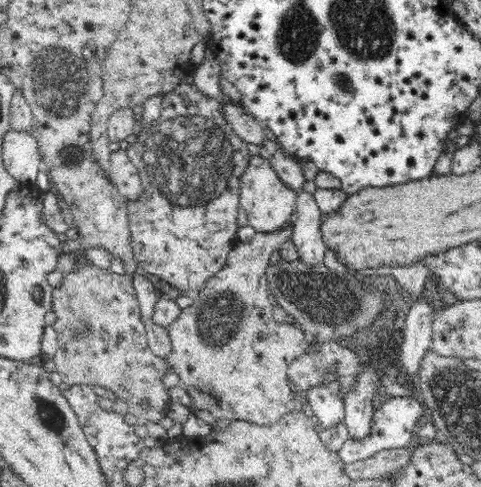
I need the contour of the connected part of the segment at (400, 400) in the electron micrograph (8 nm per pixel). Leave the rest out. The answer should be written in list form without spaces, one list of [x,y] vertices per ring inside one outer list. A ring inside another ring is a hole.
[[[418,396],[392,397],[381,407],[375,409],[370,434],[362,439],[362,442],[355,442],[354,439],[347,439],[341,450],[336,453],[342,462],[351,464],[357,460],[370,458],[378,452],[392,448],[407,448],[415,444],[416,434],[414,428],[424,416],[424,403]]]

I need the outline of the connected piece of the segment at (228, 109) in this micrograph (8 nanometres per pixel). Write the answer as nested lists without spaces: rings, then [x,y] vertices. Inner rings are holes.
[[[224,105],[224,114],[231,130],[248,144],[260,146],[267,139],[263,125],[241,106]]]

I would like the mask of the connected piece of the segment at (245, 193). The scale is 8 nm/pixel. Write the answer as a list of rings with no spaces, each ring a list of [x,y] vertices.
[[[250,156],[248,168],[239,178],[239,206],[246,210],[249,225],[256,233],[273,233],[290,228],[296,210],[296,191],[288,188],[264,157]]]

